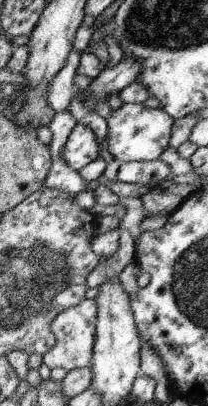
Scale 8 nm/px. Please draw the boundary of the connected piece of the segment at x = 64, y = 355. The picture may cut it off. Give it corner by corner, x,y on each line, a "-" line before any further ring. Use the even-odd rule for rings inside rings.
83,299
77,306
68,308
55,316
55,320
51,322
51,330
56,338
55,344
49,352
42,355
42,362
49,366
50,370
63,368
67,372
71,372
75,368
90,366
94,353
97,320
95,299

